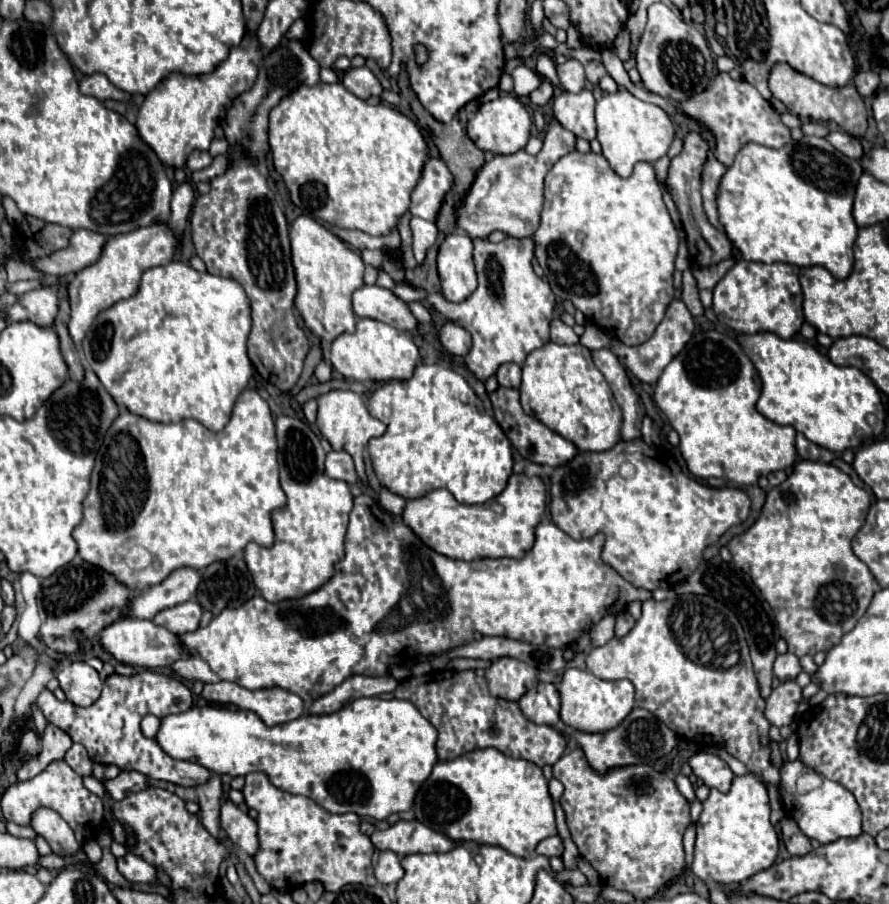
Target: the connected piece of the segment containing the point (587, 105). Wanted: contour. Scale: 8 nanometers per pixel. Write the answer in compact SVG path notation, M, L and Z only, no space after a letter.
M588 89L580 93L562 91L552 103L554 117L576 137L582 137L588 141L596 137L594 105L596 105L596 99Z

